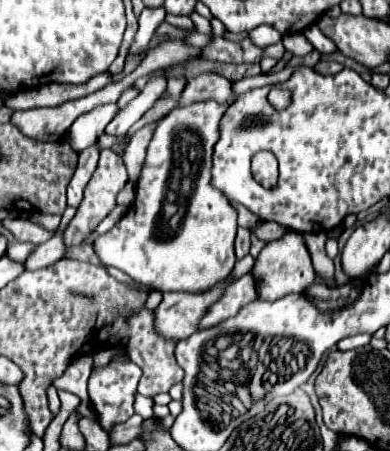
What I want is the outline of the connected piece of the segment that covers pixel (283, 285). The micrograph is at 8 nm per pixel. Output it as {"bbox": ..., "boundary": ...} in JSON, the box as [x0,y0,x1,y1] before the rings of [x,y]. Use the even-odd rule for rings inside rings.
{"bbox":[252,232,322,302],"boundary":[[[288,232],[282,238],[268,242],[254,262],[252,276],[258,282],[258,300],[270,300],[270,302],[292,292],[304,292],[310,284],[322,282],[312,268],[312,260],[308,258],[308,250],[302,236],[296,232]]]}

